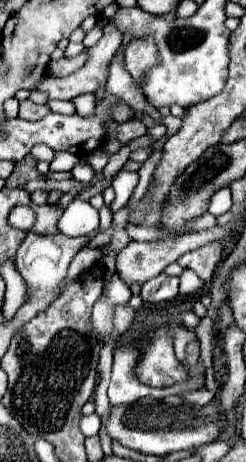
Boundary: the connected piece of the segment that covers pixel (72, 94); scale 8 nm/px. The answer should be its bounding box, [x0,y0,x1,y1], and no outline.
[36,24,122,100]

